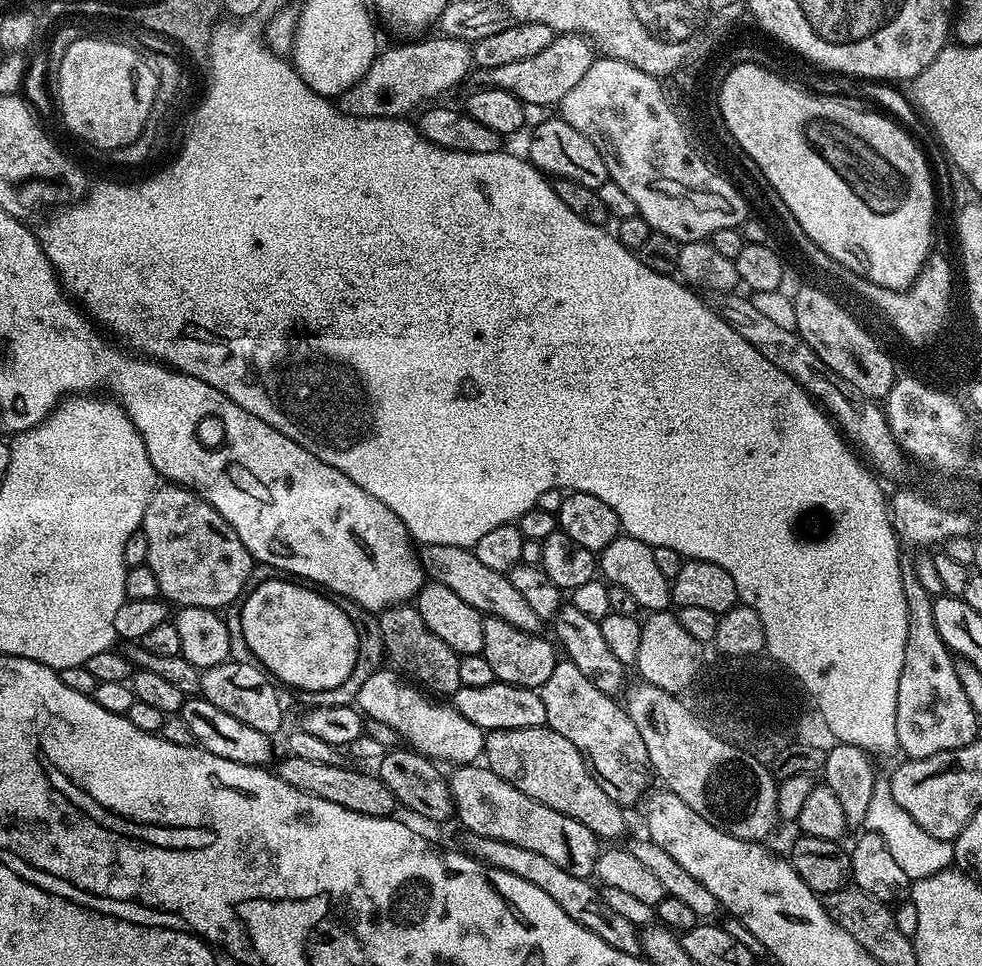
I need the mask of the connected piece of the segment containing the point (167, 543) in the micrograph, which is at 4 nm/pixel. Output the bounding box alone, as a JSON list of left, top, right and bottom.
[142,482,254,609]

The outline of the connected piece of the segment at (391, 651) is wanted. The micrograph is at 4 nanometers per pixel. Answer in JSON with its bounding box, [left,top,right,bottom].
[378,606,462,698]

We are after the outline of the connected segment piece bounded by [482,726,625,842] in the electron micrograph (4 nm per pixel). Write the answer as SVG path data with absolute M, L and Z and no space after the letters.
M545 726L518 730L494 730L485 735L482 756L486 761L486 766L494 774L498 774L500 780L510 782L510 786L522 790L522 794L582 822L582 826L589 828L601 841L612 842L615 841L612 840L615 836L623 834L625 809L618 802L614 802L614 798L610 798L610 794L602 790L602 786L598 786L596 777L592 775L592 769L588 767L588 761L574 746L574 742L566 742L566 738L562 738L562 734L558 734L554 729Z

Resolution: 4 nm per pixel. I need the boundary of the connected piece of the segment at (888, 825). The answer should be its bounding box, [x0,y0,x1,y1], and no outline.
[863,775,956,882]

